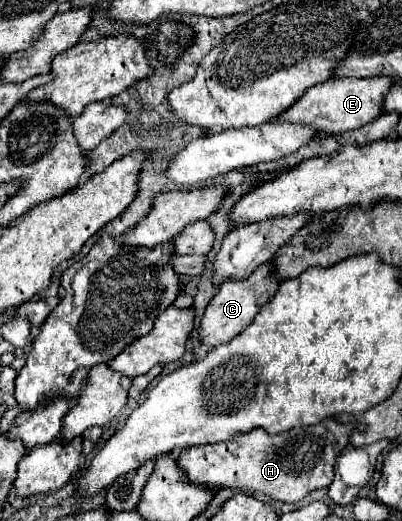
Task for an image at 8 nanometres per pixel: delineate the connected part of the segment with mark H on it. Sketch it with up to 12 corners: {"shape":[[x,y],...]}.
{"shape":[[325,419],[189,447],[207,489],[281,503],[329,487],[353,425]]}

